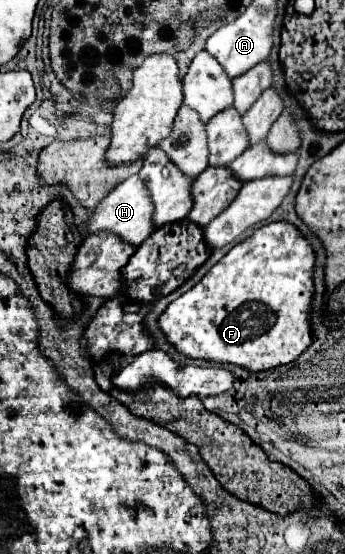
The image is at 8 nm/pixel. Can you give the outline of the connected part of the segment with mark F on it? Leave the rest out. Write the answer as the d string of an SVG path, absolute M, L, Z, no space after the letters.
M266 224L222 256L194 288L170 302L158 328L186 358L236 364L250 372L294 362L312 342L308 314L314 258L310 244L292 224Z

